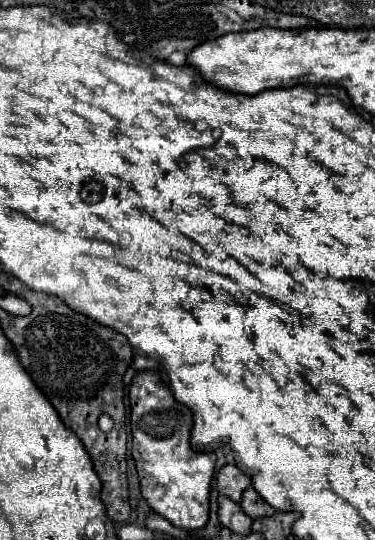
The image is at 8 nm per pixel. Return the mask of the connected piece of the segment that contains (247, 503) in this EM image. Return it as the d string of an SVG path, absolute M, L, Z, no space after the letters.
M248 487L242 495L242 501L240 501L240 507L244 509L244 513L248 513L252 519L258 519L258 517L266 517L270 515L270 505L254 491L254 487Z

